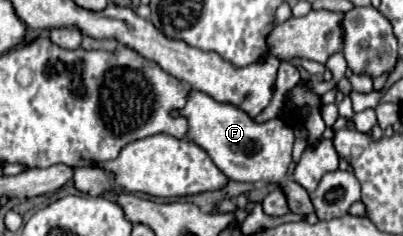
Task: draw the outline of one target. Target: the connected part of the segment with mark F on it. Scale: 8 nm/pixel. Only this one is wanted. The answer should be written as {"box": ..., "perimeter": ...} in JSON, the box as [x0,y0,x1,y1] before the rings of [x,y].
{"box":[180,91,314,213],"perimeter":[[[192,91],[188,95],[186,107],[180,109],[182,115],[188,119],[188,139],[198,143],[216,163],[216,167],[234,181],[248,181],[248,183],[274,183],[278,185],[288,201],[292,213],[314,213],[314,205],[310,193],[296,181],[288,177],[288,167],[292,163],[292,145],[294,145],[294,131],[282,119],[270,119],[266,123],[252,121],[242,109],[228,103],[212,101],[206,93]]]}

